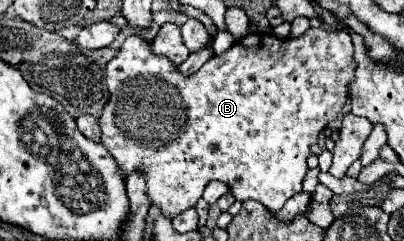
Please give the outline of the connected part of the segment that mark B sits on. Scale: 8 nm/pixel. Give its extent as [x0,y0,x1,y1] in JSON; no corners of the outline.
[99,28,355,218]

